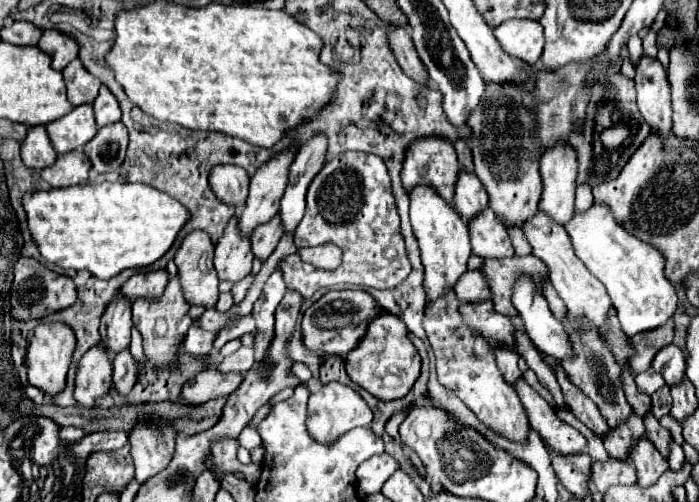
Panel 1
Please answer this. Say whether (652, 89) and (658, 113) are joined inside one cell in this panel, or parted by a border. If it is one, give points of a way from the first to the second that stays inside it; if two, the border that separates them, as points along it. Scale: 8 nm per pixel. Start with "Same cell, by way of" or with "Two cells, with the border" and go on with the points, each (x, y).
Same cell, by way of (652, 101)

